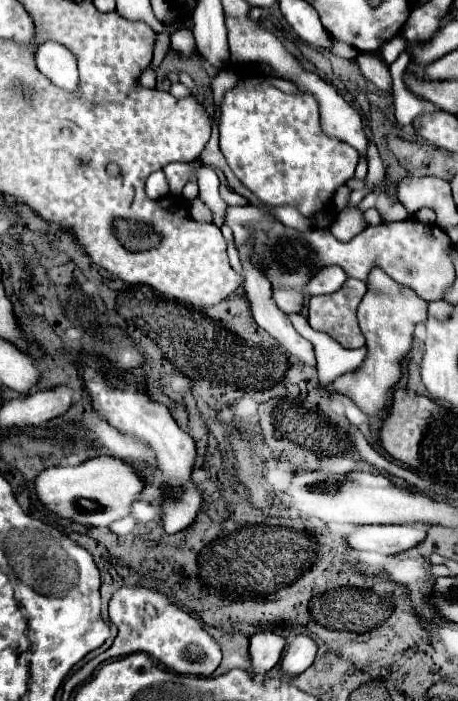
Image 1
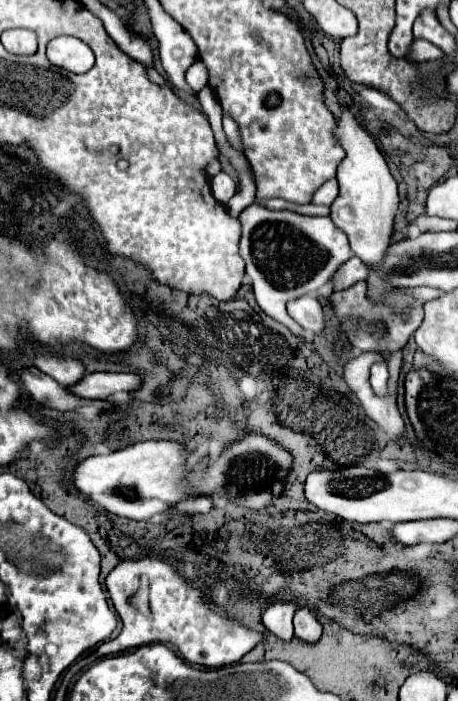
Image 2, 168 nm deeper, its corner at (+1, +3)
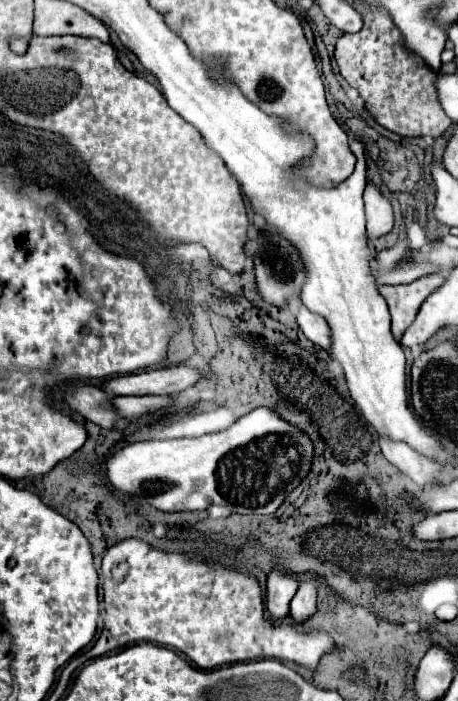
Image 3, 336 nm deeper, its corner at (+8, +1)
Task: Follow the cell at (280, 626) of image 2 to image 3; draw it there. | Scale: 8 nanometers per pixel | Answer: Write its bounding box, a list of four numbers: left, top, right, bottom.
[266,572,298,620]

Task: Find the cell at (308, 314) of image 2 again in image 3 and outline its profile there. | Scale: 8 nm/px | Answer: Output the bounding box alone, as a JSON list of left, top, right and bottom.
[296,306,330,350]

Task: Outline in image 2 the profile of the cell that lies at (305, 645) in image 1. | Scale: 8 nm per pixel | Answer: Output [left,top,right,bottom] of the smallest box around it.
[293,606,321,644]

